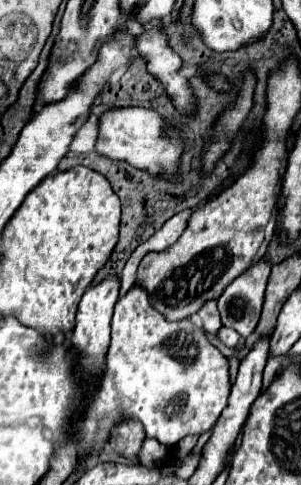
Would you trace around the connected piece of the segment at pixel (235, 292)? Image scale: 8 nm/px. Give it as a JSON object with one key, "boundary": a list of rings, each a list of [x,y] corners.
{"boundary":[[[261,257],[217,299],[221,323],[235,329],[243,339],[249,337],[259,323],[269,273],[271,267]]]}

